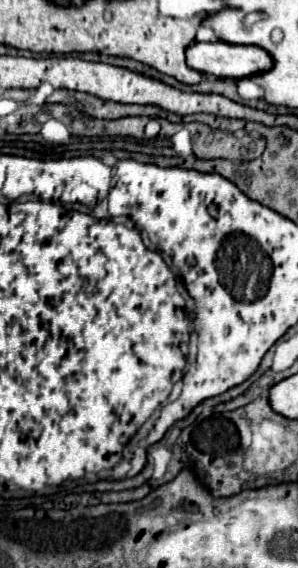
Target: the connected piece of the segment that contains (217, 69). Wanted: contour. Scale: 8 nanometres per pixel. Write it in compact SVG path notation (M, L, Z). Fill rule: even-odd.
M196 42L186 50L188 66L216 78L248 78L272 70L272 56L260 46Z

